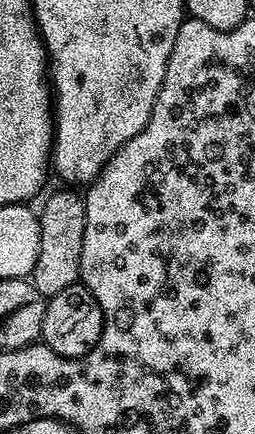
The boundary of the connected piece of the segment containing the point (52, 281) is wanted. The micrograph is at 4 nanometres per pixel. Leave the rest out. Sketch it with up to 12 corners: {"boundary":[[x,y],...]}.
{"boundary":[[60,188],[39,207],[30,281],[45,299],[81,281],[83,197]]}

